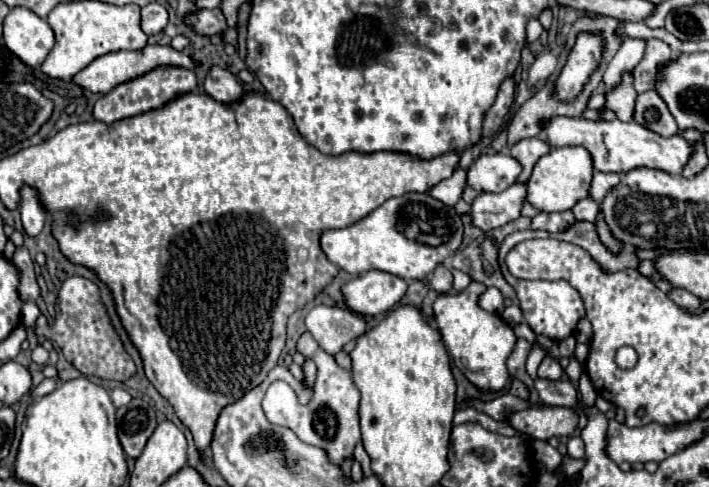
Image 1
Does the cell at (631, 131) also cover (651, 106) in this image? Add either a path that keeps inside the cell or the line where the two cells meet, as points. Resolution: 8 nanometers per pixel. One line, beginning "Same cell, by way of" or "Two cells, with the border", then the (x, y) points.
Two cells, with the border (634, 121), (645, 128), (649, 128), (655, 134), (663, 136), (663, 138), (670, 138), (679, 134)

